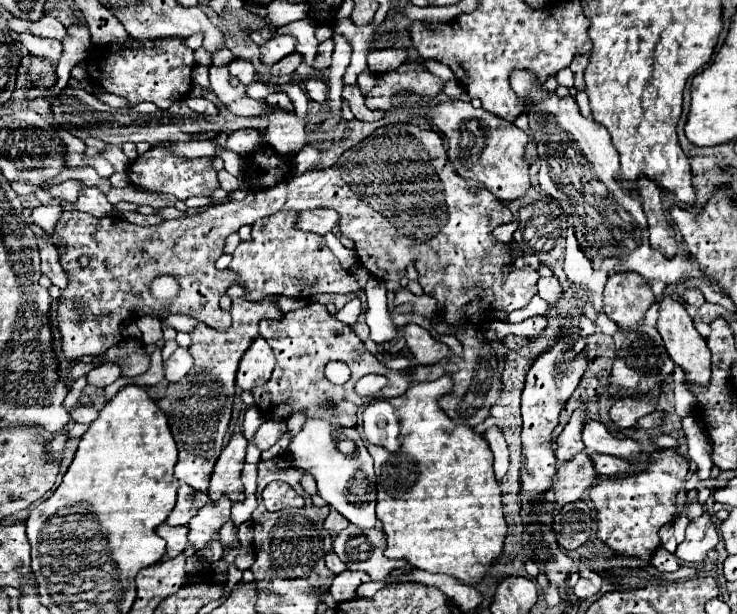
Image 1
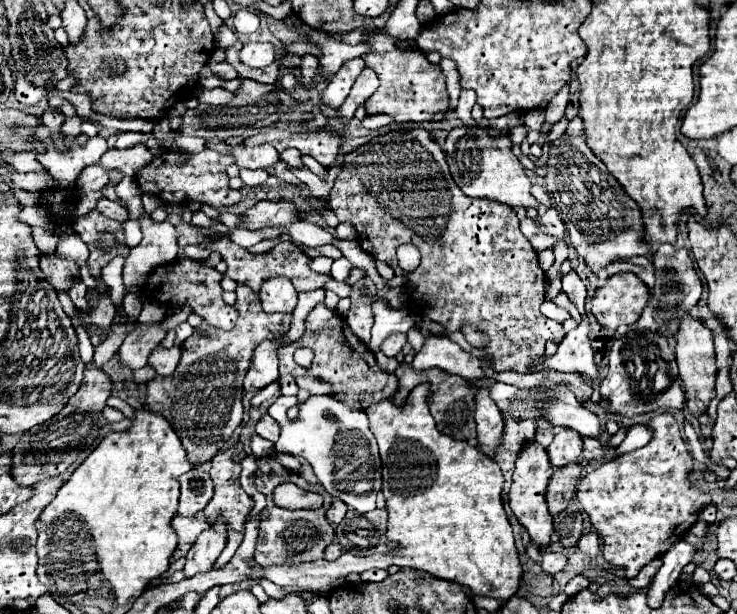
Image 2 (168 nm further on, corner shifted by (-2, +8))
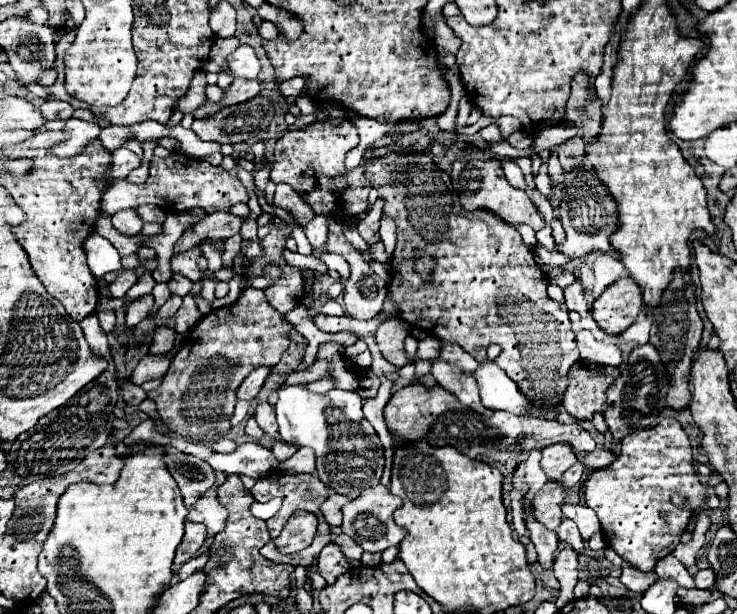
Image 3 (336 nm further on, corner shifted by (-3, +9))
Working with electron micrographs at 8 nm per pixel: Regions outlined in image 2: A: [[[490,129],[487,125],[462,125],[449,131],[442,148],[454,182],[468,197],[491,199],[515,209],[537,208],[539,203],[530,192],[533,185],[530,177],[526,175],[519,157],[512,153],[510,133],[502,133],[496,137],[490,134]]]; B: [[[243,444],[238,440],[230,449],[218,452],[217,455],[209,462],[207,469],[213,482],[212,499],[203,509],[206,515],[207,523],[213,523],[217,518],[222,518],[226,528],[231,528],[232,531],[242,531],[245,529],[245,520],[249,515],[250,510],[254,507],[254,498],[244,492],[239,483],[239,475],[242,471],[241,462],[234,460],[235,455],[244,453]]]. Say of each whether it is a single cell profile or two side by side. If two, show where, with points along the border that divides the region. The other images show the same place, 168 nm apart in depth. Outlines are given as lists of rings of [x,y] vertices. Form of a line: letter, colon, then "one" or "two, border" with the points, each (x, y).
A: one
B: one

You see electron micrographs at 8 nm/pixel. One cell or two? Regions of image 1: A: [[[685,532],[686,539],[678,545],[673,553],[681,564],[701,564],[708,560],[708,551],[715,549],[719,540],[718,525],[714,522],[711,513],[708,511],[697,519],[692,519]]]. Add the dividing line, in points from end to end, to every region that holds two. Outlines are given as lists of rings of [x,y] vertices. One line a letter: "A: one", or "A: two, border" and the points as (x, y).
A: one

